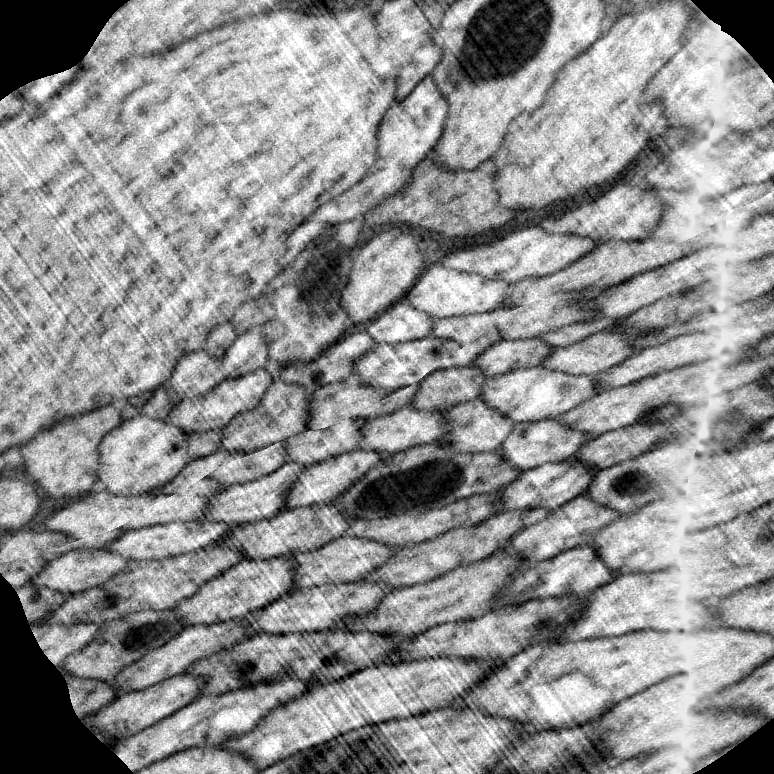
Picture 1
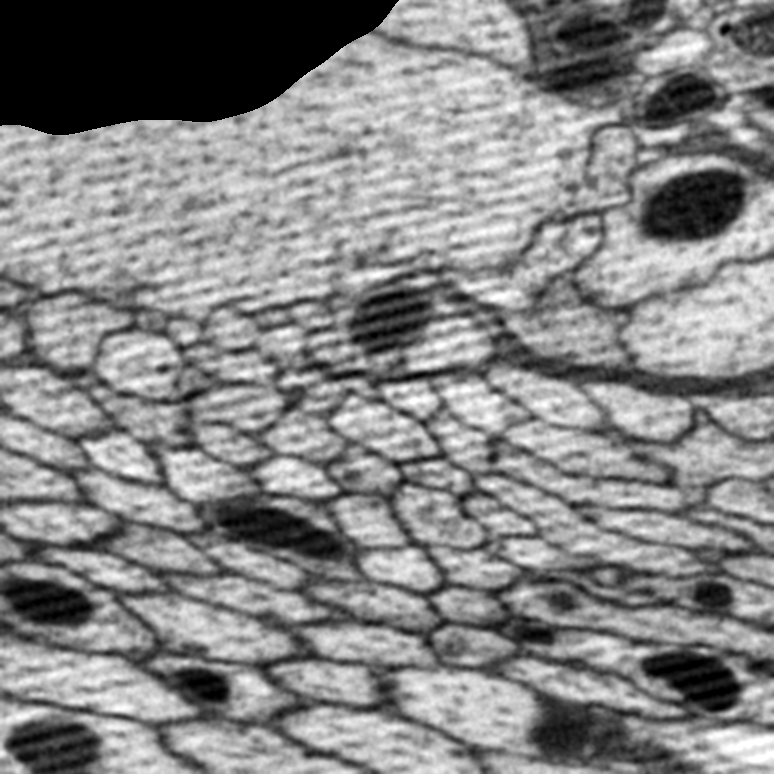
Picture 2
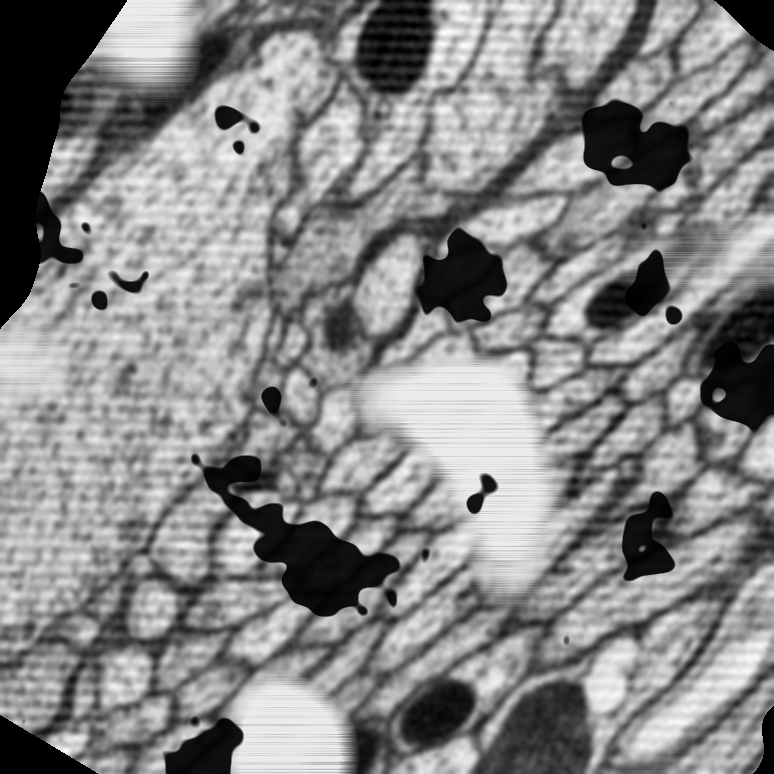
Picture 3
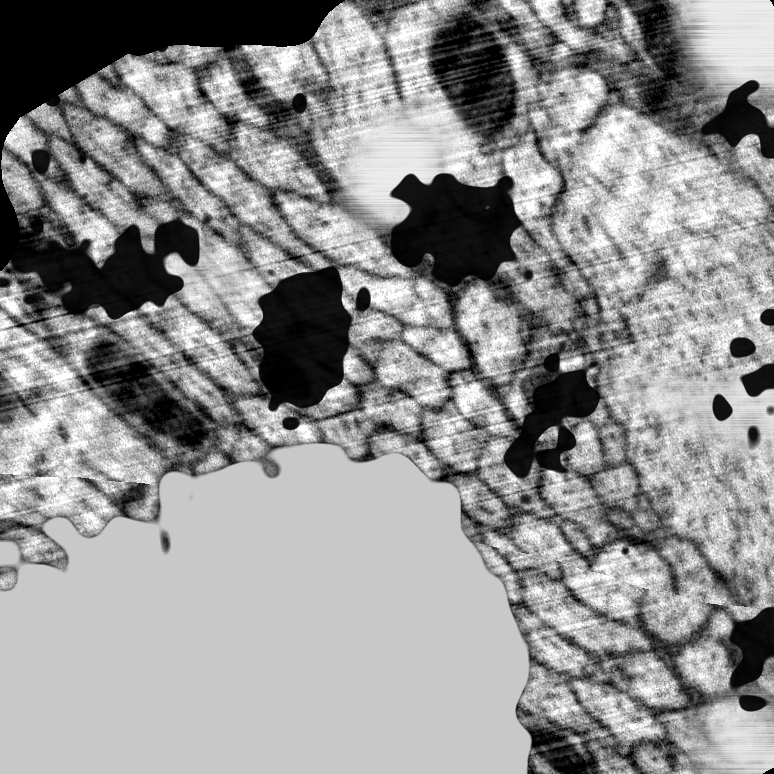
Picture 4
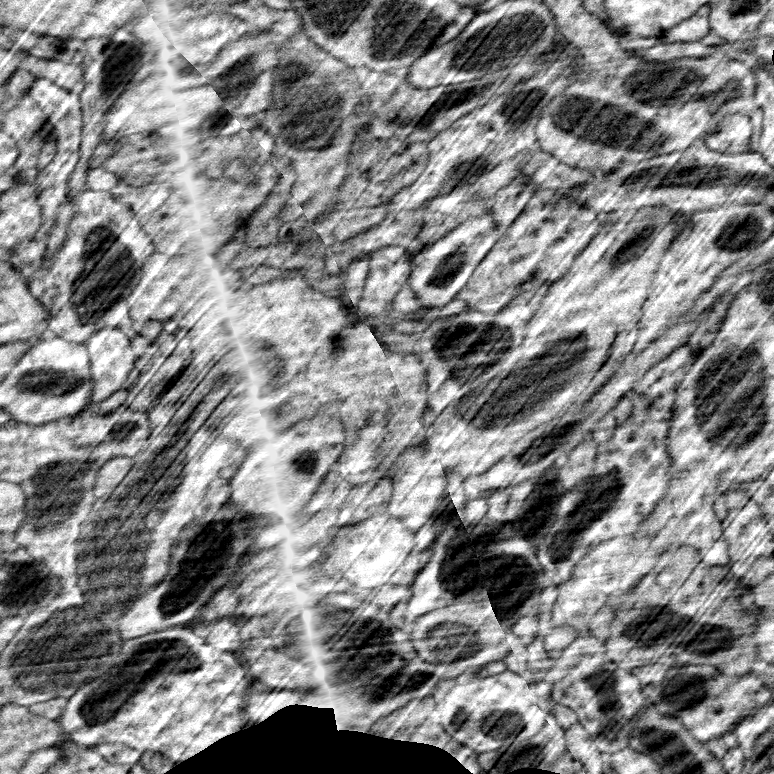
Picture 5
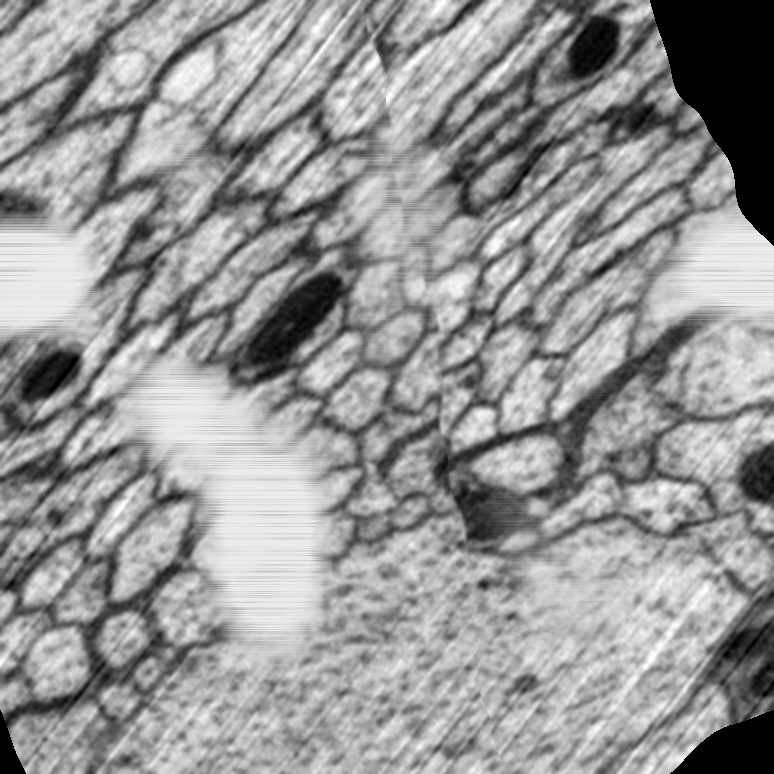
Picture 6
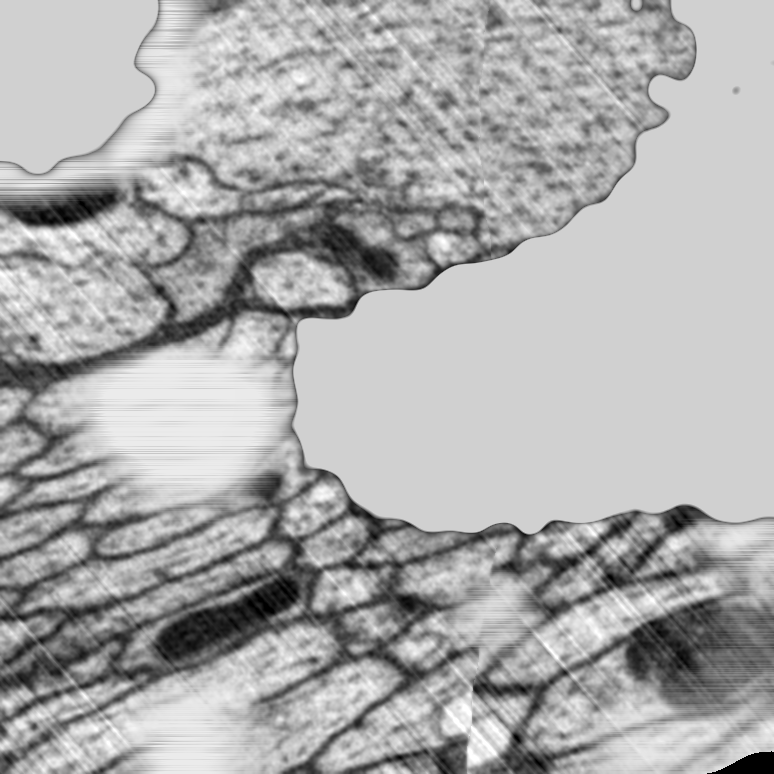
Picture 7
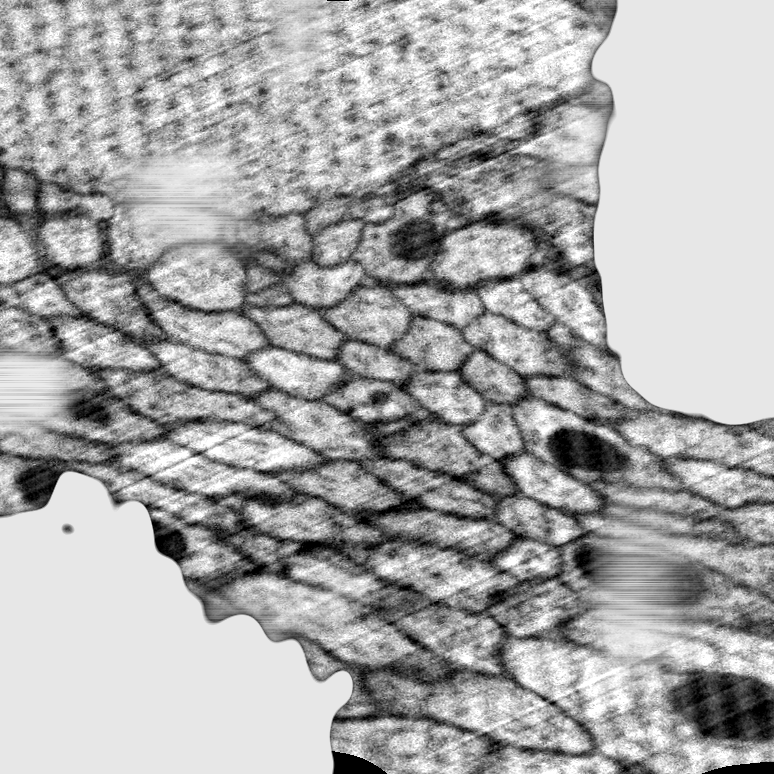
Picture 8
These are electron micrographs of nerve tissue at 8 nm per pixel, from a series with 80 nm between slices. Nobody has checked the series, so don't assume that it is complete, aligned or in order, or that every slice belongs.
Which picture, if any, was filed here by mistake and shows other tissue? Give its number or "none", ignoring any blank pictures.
5

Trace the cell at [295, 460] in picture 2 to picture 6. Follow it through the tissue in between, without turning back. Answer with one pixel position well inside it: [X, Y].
[330, 365]

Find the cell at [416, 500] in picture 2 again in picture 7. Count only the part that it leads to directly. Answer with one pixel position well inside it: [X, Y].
[294, 463]

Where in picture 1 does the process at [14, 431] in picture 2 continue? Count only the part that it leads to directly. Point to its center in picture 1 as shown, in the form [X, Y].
[160, 541]

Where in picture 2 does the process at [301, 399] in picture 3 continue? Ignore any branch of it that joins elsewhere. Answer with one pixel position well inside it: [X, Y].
[282, 345]

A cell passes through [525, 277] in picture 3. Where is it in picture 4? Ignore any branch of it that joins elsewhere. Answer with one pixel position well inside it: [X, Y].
[396, 365]

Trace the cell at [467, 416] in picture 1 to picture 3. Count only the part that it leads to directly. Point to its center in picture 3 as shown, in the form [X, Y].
[555, 361]

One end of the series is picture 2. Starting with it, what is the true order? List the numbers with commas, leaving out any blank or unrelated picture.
2, 6, 1, 7, 4, 8, 3

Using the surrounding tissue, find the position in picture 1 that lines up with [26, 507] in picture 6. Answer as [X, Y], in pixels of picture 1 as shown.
[105, 631]

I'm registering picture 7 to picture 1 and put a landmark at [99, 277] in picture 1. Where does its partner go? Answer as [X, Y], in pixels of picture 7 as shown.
[501, 130]

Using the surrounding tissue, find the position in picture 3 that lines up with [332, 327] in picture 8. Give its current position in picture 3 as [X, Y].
[366, 443]

